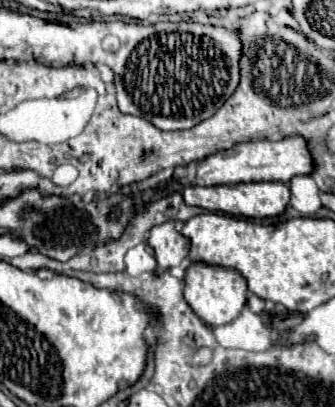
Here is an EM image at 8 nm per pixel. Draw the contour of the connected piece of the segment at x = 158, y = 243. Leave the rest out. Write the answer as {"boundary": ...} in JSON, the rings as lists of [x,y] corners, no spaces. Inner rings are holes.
{"boundary":[[[172,221],[152,227],[148,235],[148,245],[154,249],[154,275],[168,271],[170,265],[180,265],[188,255],[188,239],[176,231],[176,225]]]}

